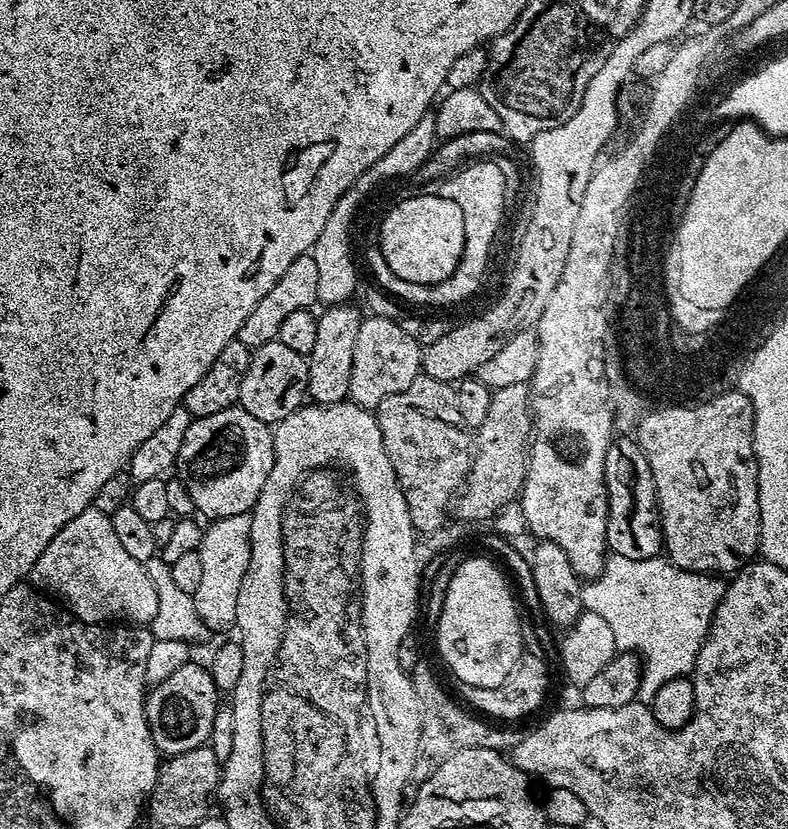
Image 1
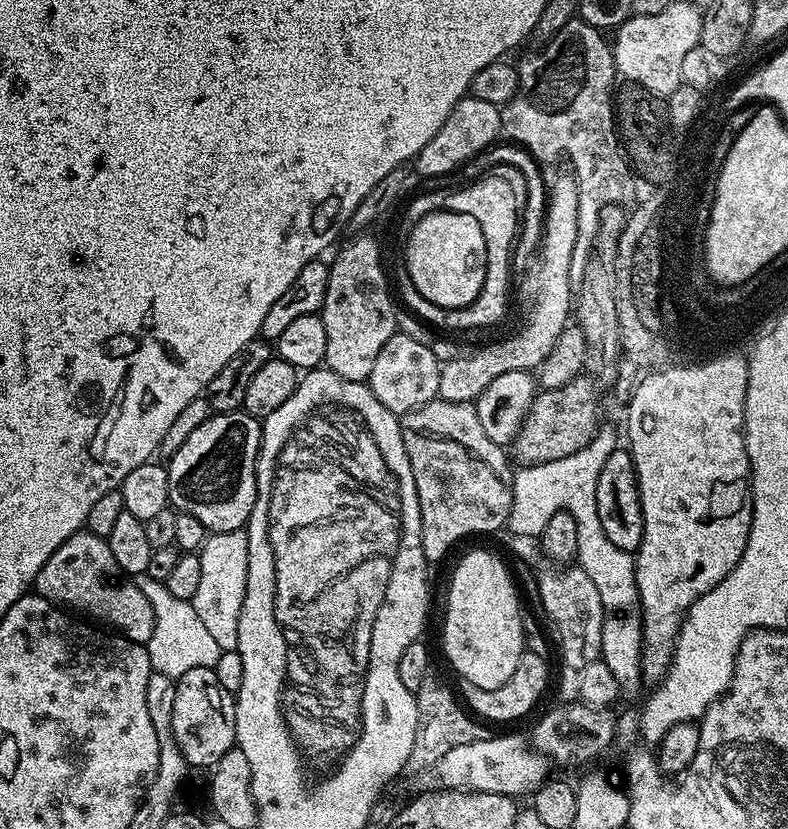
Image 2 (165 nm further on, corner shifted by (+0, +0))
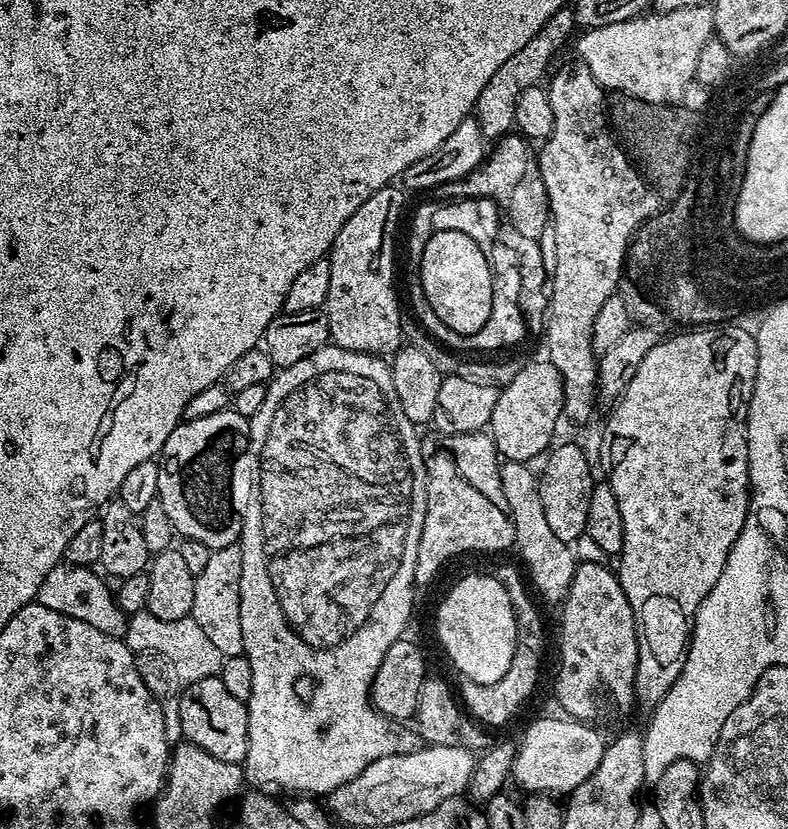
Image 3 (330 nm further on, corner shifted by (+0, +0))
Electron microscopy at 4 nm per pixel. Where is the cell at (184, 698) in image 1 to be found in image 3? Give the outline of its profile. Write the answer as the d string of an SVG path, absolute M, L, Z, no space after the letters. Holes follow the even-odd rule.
M219 675L187 685L178 696L179 702L180 732L187 743L222 758L222 762L243 765L248 753L248 705L222 686Z

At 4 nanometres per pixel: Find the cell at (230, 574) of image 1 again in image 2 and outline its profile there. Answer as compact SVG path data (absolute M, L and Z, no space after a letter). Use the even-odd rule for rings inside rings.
M244 528L213 532L205 539L198 553L202 562L202 575L198 591L191 603L202 618L207 633L218 642L221 652L235 652L238 642L238 622L242 602L246 598L248 577L248 533Z

